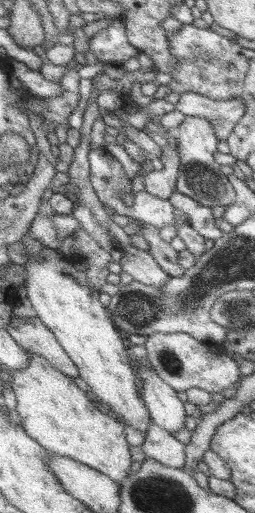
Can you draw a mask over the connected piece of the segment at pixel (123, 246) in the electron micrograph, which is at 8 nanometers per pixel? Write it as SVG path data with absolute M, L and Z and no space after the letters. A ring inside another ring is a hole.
M92 86L91 96L86 105L83 114L83 123L80 129L81 142L74 148L74 157L67 172L70 183L76 188L74 193L77 202L74 203L72 213L77 219L79 226L81 226L81 229L87 232L87 234L89 234L105 252L108 252L115 262L121 264L123 272L127 272L135 282L153 286L155 288L161 288L168 281L168 274L155 262L153 255L149 250L146 251L135 247L131 243L131 238L125 233L125 230L123 230L119 224L115 224L115 222L111 220L111 211L99 200L99 197L96 195L96 192L90 183L90 162L88 154L91 152L89 147L91 142L89 134L92 132L94 121L104 117L104 114L102 114L102 111L100 111L97 106L97 102L95 102L97 96L99 96L98 92L96 92L96 88Z

